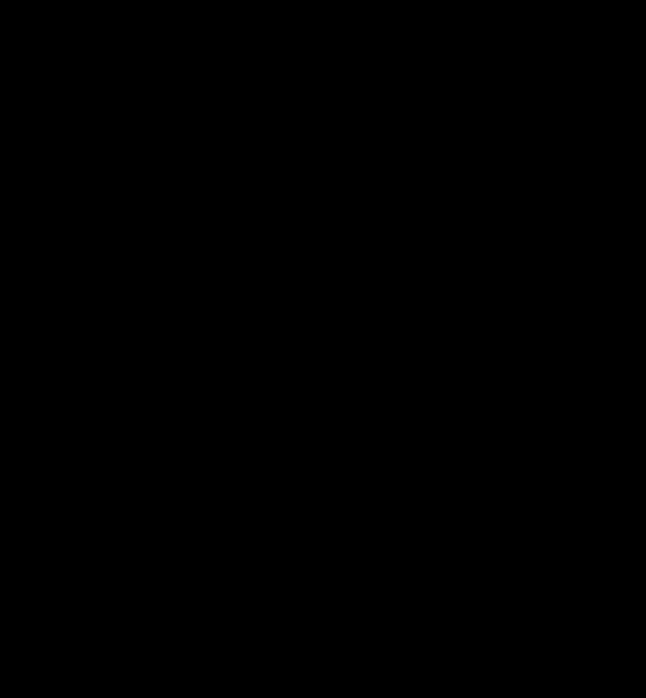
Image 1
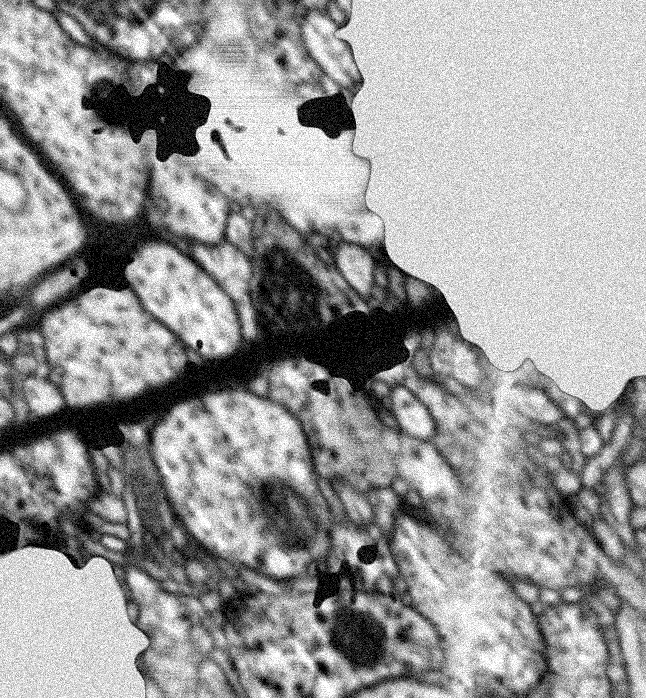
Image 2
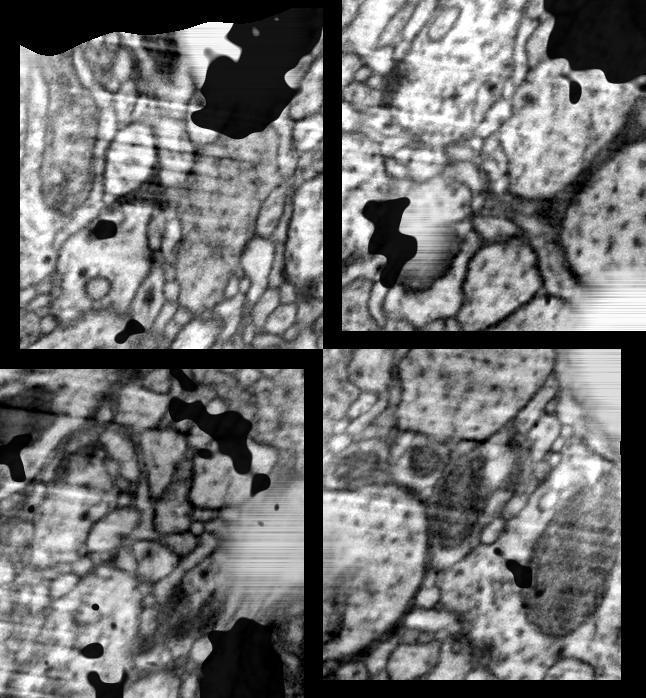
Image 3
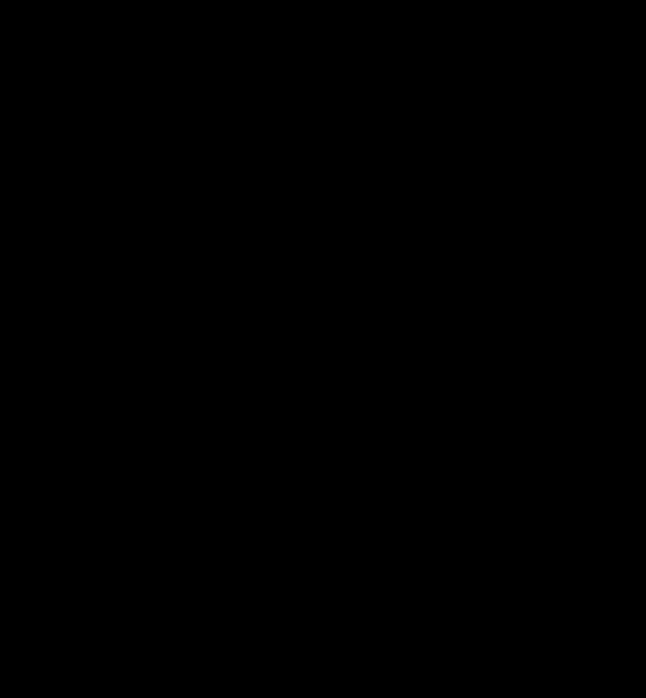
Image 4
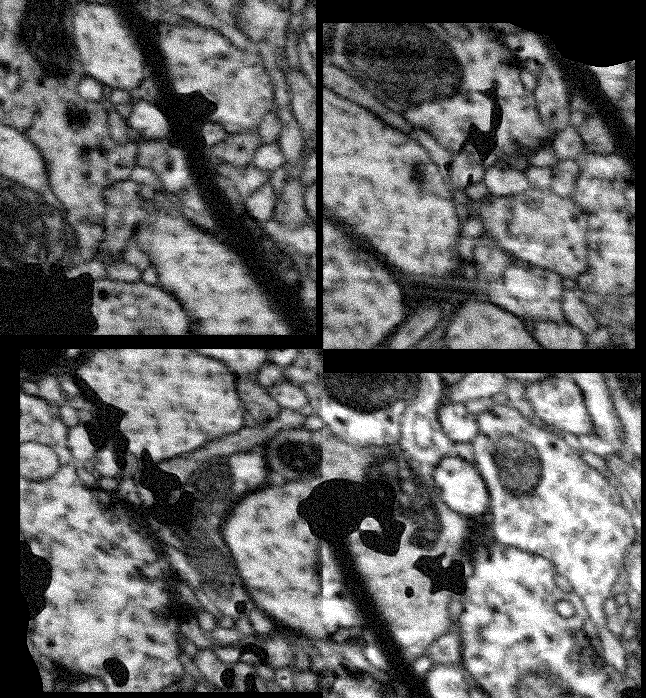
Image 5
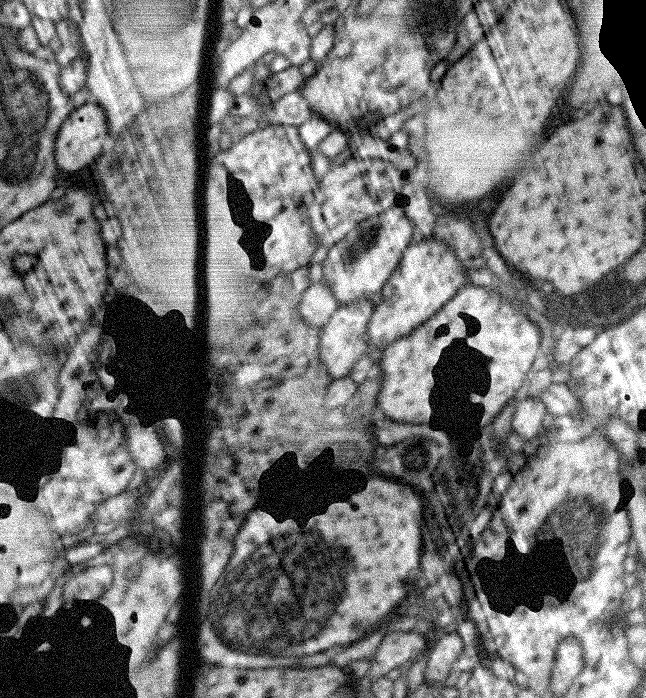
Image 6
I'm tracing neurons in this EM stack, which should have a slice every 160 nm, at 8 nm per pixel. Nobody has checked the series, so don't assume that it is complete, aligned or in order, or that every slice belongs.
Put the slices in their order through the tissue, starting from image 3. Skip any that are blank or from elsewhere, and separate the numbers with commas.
3, 6, 5, 2

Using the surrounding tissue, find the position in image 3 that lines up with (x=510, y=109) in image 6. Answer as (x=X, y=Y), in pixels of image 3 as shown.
(x=586, y=123)

